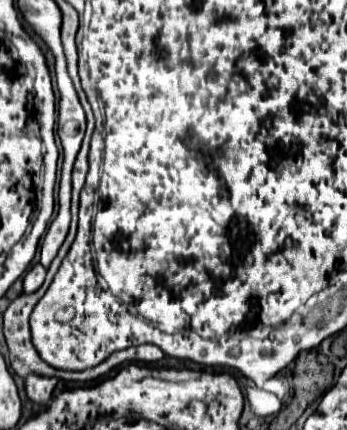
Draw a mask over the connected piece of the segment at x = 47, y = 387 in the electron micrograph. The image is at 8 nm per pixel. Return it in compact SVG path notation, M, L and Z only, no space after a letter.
M30 374L30 378L26 378L28 398L34 402L40 402L40 404L50 400L54 386L56 386L56 378L48 378L48 376L40 376L40 374Z

